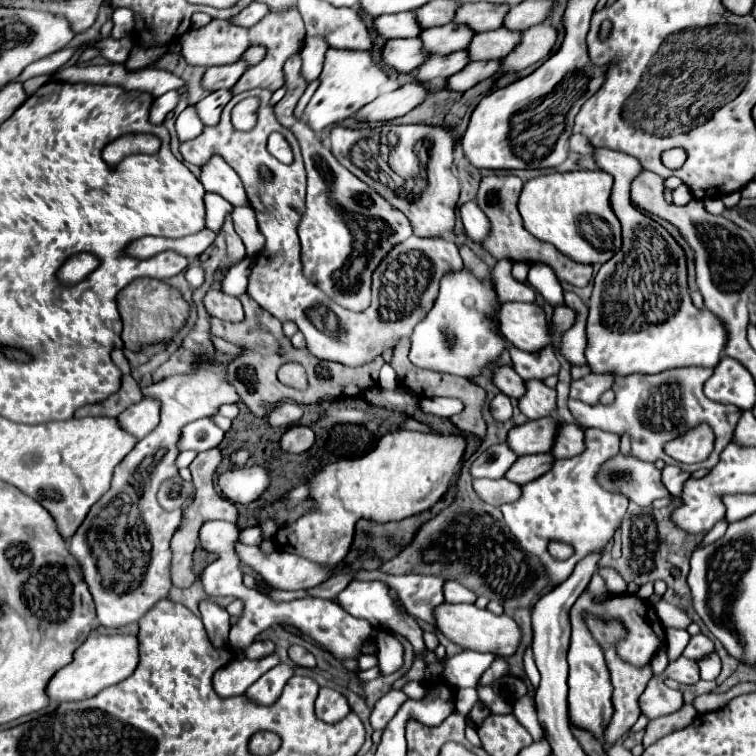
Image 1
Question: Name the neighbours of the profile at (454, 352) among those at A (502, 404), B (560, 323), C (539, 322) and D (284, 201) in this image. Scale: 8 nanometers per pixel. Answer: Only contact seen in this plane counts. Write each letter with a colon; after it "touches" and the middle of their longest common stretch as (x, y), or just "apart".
A: apart
B: apart
C: touches (501, 334)
D: touches (434, 299)

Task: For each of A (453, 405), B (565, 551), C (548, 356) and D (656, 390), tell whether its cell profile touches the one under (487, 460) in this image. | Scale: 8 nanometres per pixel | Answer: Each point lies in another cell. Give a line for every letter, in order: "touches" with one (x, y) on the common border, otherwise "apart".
A: apart
B: apart
C: apart
D: apart

